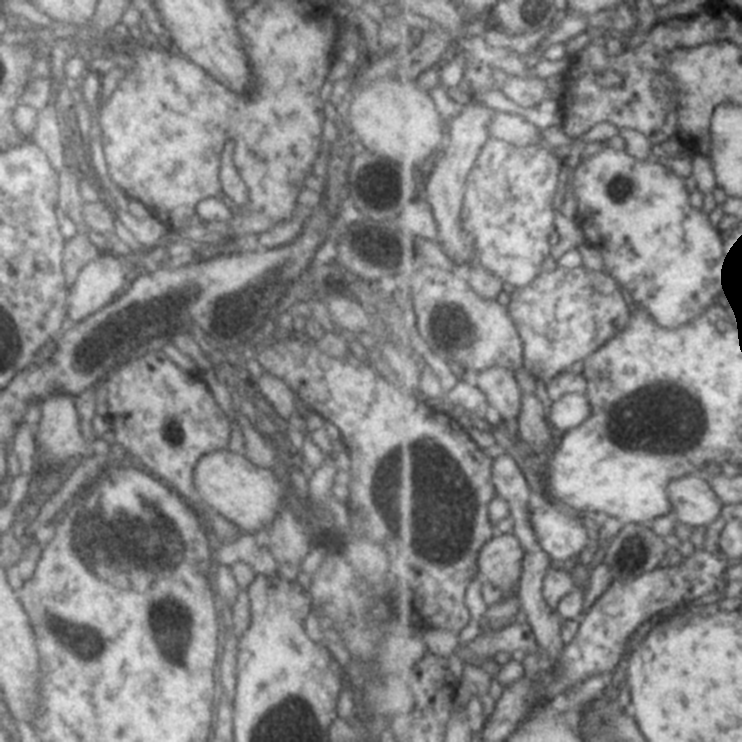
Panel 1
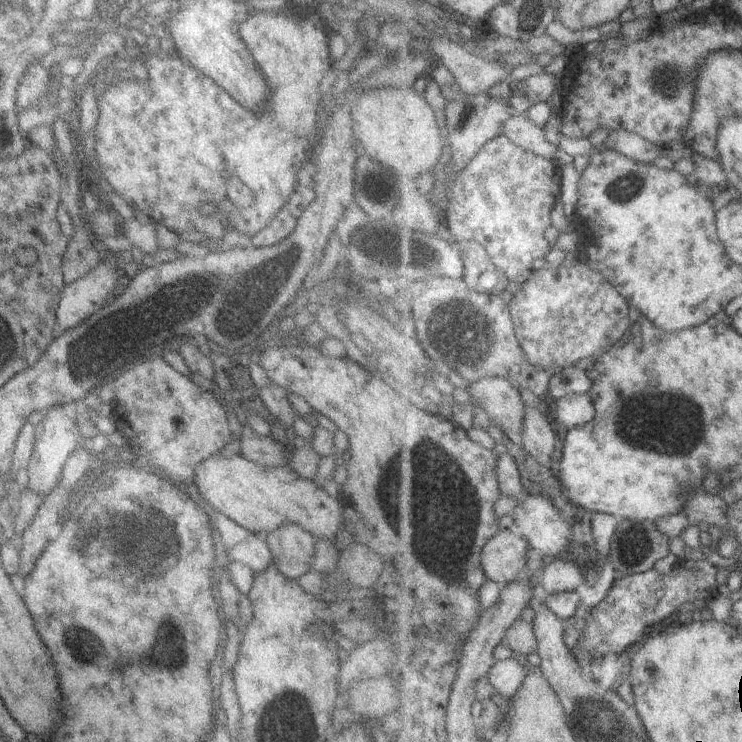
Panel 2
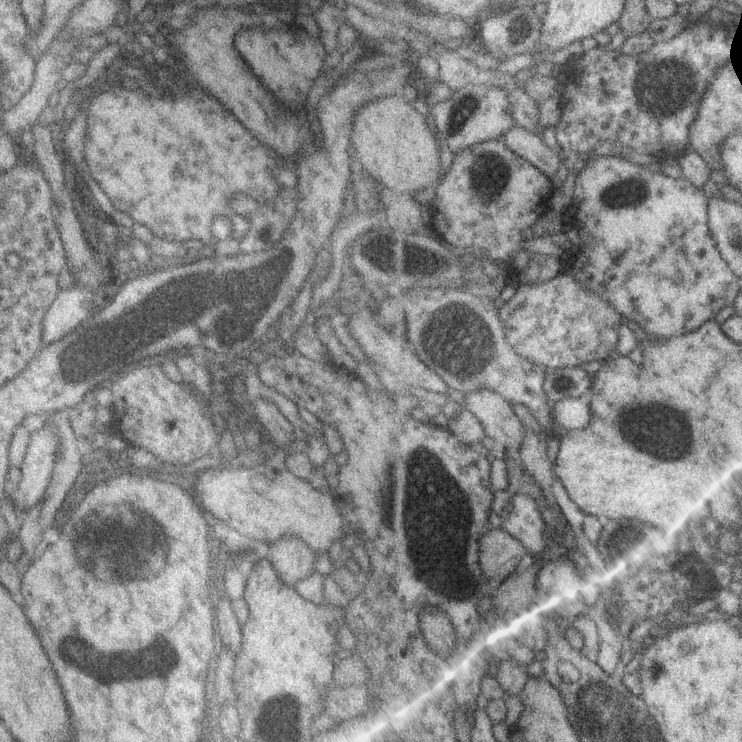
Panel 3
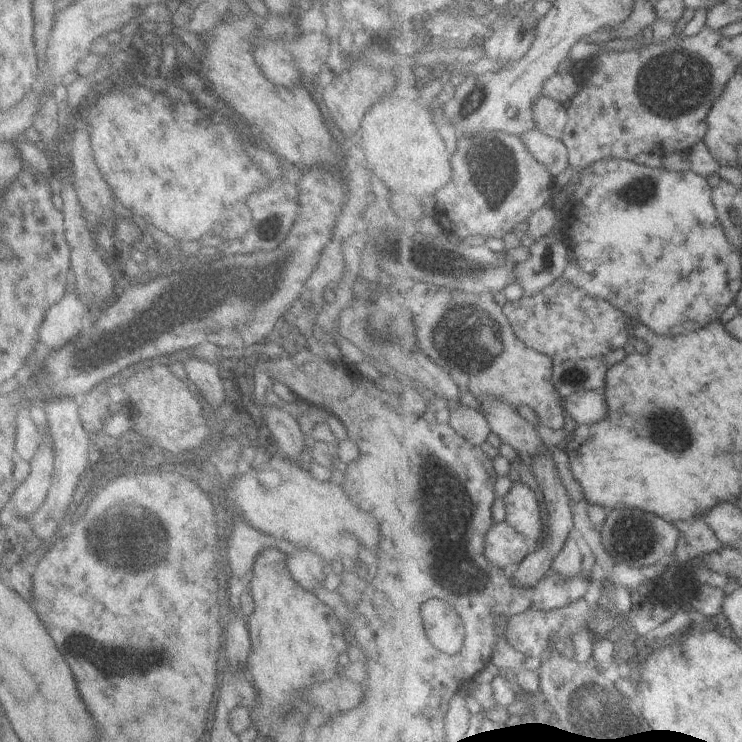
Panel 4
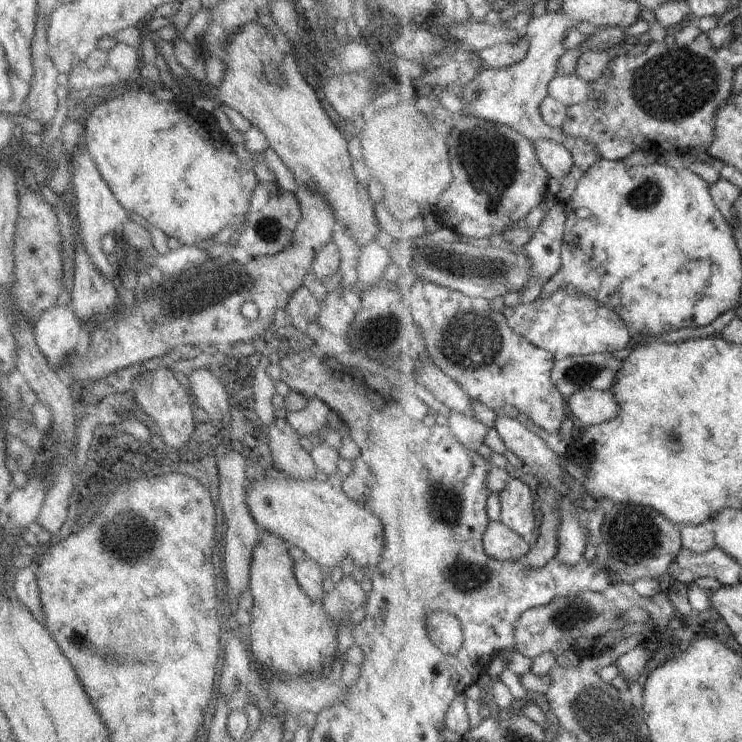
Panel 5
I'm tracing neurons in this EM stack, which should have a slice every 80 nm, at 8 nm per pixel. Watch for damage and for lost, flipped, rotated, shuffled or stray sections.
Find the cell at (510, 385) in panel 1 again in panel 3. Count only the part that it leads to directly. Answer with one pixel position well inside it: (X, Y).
(497, 415)

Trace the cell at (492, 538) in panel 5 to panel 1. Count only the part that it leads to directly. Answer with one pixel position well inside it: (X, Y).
(501, 561)

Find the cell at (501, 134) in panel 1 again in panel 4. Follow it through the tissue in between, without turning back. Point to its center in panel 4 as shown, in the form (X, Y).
(552, 152)

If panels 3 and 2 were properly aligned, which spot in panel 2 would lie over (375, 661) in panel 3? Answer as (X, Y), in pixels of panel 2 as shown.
(382, 656)

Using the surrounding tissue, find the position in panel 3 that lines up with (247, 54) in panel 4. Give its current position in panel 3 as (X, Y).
(240, 59)

